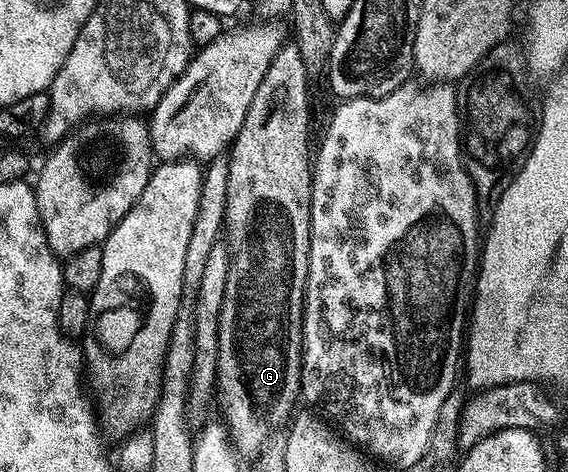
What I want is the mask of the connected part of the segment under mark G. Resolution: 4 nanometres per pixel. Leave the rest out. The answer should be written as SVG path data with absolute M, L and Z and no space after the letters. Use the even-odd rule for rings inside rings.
M286 43L278 50L278 54L272 59L272 63L268 67L264 79L260 79L260 87L256 87L256 95L252 98L252 103L248 107L248 115L244 115L244 123L240 127L237 137L232 142L232 148L229 150L230 166L228 167L228 207L226 208L226 224L224 233L227 237L230 247L230 262L228 263L228 283L224 286L224 307L220 311L218 318L220 319L220 351L218 352L218 383L217 390L222 391L222 401L226 404L226 417L228 428L232 434L232 439L237 445L239 452L246 455L257 454L258 449L262 446L262 441L270 433L271 429L279 426L282 420L289 418L295 412L294 400L297 402L300 397L302 387L302 302L306 300L306 276L308 275L308 255L310 254L310 183L312 180L312 151L310 149L310 81L306 78L308 67L304 63L304 59L300 55L297 44Z

